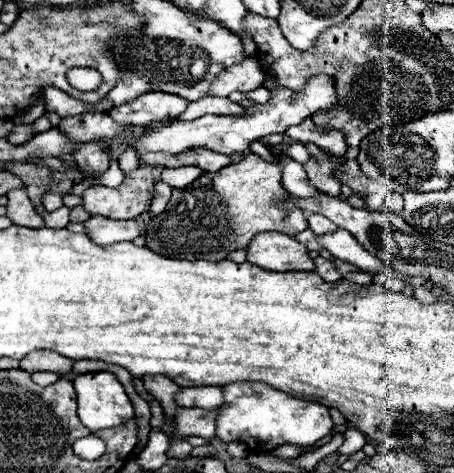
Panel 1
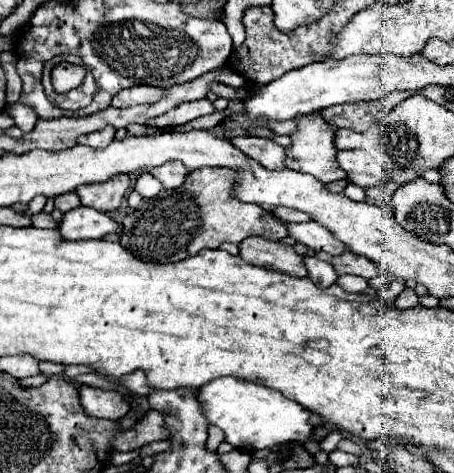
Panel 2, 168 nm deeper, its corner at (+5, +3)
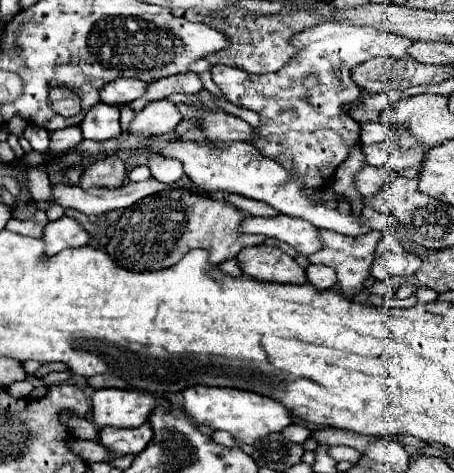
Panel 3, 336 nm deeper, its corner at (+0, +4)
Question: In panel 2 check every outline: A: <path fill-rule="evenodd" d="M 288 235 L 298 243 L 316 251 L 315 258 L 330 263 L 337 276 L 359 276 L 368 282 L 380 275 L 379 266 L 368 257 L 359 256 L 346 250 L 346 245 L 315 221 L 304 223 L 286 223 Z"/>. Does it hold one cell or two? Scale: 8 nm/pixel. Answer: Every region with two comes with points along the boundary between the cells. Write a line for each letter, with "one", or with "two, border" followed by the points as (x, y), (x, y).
A: two, border (346, 251), (336, 255), (324, 251), (316, 252)

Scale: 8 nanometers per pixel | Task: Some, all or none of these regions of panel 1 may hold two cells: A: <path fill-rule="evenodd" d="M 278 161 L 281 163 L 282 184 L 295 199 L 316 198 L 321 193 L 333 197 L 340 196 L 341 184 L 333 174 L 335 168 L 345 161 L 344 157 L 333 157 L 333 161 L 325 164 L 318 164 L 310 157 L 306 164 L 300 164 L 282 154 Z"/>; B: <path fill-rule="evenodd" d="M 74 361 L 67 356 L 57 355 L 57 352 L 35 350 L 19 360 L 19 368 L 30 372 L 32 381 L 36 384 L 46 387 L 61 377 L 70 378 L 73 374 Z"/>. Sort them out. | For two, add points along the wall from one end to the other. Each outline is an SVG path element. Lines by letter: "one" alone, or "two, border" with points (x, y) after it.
A: two, border (303, 164), (302, 168), (307, 179), (320, 193)
B: two, border (31, 373), (38, 370), (55, 371), (60, 377)

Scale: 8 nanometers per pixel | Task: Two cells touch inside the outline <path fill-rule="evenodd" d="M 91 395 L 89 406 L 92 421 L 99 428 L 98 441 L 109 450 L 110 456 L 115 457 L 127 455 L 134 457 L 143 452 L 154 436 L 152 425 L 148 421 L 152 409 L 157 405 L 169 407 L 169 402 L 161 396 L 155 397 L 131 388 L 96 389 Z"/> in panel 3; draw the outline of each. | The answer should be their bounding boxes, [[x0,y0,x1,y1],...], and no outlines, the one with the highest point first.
[[91,388,169,428],[98,421,154,457]]

